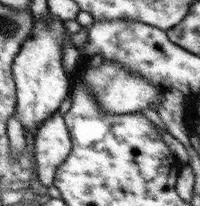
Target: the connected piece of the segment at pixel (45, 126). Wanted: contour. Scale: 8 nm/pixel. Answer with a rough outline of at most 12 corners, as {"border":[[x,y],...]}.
{"border":[[59,112],[34,132],[38,178],[53,186],[71,152],[67,123]]}

